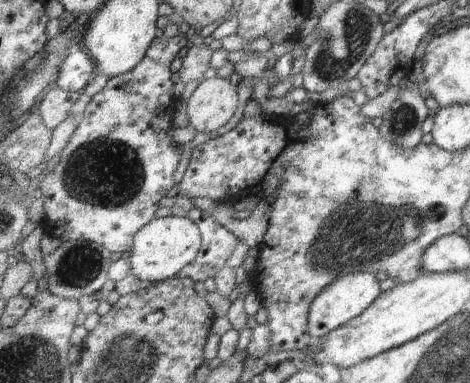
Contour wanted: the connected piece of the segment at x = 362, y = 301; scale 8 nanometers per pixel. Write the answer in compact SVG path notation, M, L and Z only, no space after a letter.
M358 271L355 273L344 273L332 284L318 293L312 301L309 312L310 334L314 338L324 338L337 328L350 323L352 319L363 315L379 299L382 294L380 281L373 272Z

